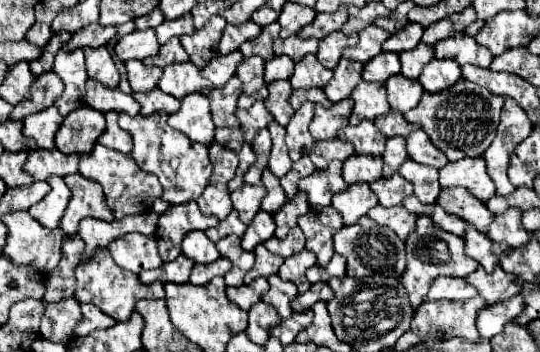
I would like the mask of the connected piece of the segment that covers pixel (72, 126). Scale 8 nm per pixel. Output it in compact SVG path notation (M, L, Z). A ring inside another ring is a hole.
M81 106L65 116L55 134L55 146L63 154L91 154L97 138L105 132L105 116L99 110Z

